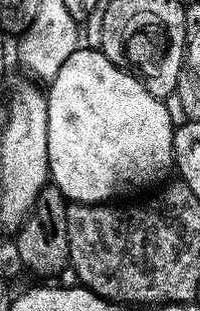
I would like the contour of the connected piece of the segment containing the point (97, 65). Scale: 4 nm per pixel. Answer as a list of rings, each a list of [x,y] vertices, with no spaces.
[[[78,47],[59,74],[48,81],[47,154],[49,179],[66,201],[74,204],[103,204],[117,198],[120,192],[145,188],[165,171],[173,168],[173,129],[164,99],[152,96],[134,76],[117,68],[96,47]]]

